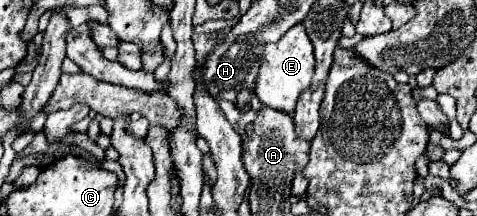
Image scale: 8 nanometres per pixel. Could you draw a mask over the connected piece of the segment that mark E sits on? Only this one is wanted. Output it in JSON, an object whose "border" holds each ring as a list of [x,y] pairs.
{"border":[[[302,25],[290,27],[276,43],[264,45],[264,51],[260,55],[260,69],[254,85],[256,97],[262,101],[262,105],[292,113],[300,91],[308,89],[308,83],[312,79],[312,65],[314,65],[314,55],[312,55],[312,43],[308,39],[308,33],[304,31]]]}

